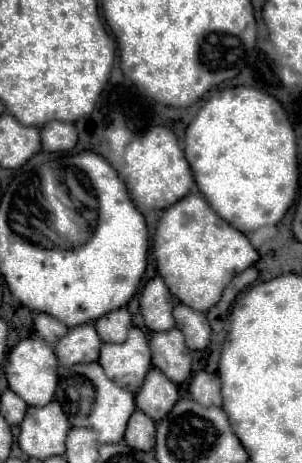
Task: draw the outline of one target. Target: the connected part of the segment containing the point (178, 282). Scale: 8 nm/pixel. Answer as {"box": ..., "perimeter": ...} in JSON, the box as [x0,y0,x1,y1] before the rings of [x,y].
{"box":[153,194,259,312],"perimeter":[[[187,194],[163,212],[153,236],[153,256],[161,278],[179,302],[199,312],[211,310],[225,286],[259,260],[259,252],[249,238],[225,220],[219,220],[201,194]]]}

